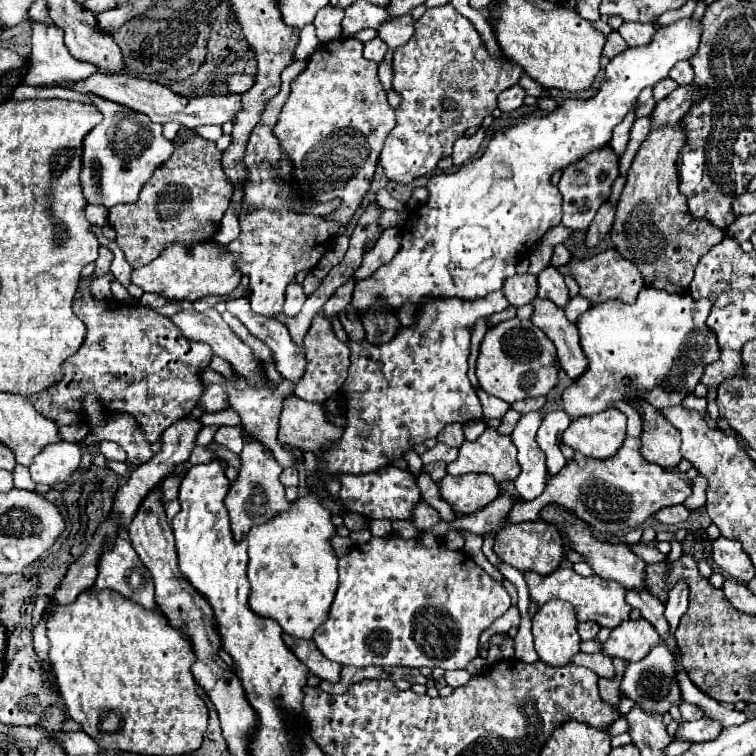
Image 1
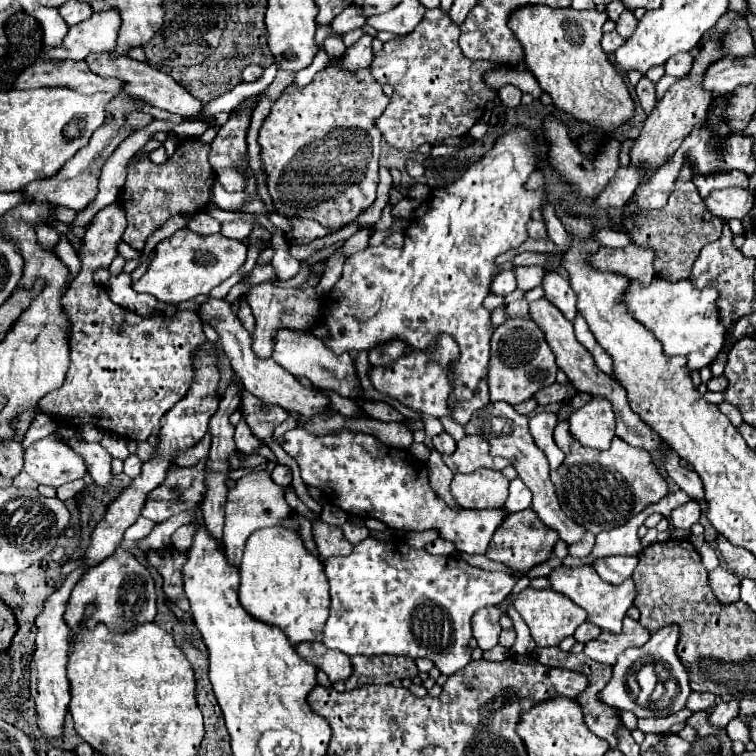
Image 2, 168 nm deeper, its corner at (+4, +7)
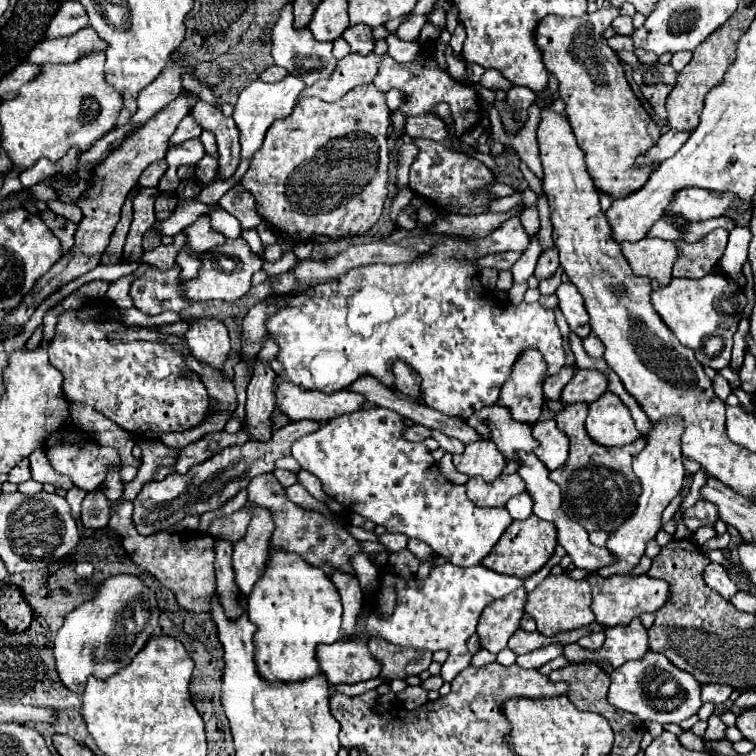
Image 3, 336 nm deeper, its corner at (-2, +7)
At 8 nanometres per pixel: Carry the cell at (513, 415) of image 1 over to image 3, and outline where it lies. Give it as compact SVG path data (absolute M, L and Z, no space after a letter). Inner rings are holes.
M570 365L570 367L564 367L558 375L548 377L548 379L544 381L544 397L546 397L546 399L554 399L554 401L558 401L562 389L564 389L566 383L574 377L576 371L578 371L578 367L576 367L576 365Z

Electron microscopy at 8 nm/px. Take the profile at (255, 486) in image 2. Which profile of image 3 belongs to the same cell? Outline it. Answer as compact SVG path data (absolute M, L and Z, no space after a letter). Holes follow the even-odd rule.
M262 507L252 509L252 521L246 535L234 545L232 565L236 575L236 585L244 597L250 595L254 583L264 573L268 559L268 539L272 535L272 515Z

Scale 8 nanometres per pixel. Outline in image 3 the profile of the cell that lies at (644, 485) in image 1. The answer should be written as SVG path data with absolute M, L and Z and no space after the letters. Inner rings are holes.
M566 403L562 411L556 413L558 427L570 439L570 457L564 467L550 473L550 479L562 489L562 509L564 513L580 523L588 533L592 531L616 531L628 515L634 511L634 497L640 495L640 481L632 471L632 459L644 449L646 439L640 437L622 447L604 447L590 439L584 421L588 415L588 403Z

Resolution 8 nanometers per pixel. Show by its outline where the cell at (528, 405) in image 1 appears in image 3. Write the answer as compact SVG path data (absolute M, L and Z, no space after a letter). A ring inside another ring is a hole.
M580 369L574 379L564 387L562 401L564 403L576 403L596 401L604 391L608 389L608 377L598 369Z

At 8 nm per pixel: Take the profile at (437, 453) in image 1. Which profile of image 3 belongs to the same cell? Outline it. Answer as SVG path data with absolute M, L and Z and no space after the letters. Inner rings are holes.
M432 431L432 437L440 443L440 447L444 449L444 451L448 451L448 453L462 453L464 451L464 443L460 443L458 439L452 439L452 437L448 437L448 435L444 435L444 433L440 433L440 431Z

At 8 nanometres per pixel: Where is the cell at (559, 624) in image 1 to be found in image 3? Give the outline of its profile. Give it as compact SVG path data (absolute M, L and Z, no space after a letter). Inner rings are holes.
M566 573L562 575L548 575L530 595L526 603L526 613L536 619L538 631L546 637L558 635L562 631L572 631L586 627L594 621L594 613L590 609L592 603L592 587L588 581L576 581L568 577Z

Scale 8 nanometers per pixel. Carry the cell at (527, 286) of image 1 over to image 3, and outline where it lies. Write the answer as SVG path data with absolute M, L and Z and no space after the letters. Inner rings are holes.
M550 247L550 249L542 251L534 275L536 275L540 281L542 281L542 279L548 279L548 277L552 277L552 275L556 273L558 267L560 267L560 263L558 263L558 249L556 249L556 247Z

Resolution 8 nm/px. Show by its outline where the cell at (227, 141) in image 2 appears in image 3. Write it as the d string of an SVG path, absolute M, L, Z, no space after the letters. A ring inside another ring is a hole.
M236 183L220 199L220 205L242 223L242 229L256 229L262 223L260 215L256 213L256 203L254 203L252 195L248 195L248 191L244 191L244 187L240 183Z

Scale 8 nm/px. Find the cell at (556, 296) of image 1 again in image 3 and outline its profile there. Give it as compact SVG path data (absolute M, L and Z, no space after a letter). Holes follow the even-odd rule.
M568 281L568 283L562 283L556 291L558 299L560 299L560 309L570 325L570 329L580 335L582 339L588 337L592 333L592 327L590 327L590 317L588 317L588 311L584 307L584 301L582 301L582 295L578 293L578 289Z

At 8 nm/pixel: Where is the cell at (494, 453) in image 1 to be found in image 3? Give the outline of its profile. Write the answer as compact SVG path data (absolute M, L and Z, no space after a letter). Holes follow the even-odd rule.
M478 441L466 445L466 451L462 455L454 455L454 467L460 473L466 473L470 477L480 475L488 483L492 483L504 469L506 459L498 451L496 443L492 441Z

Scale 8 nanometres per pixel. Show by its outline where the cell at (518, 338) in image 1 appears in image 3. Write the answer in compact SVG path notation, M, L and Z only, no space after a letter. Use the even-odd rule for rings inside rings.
M526 351L520 355L512 369L512 379L502 387L498 405L510 409L512 419L534 425L540 419L544 393L544 359L538 351Z

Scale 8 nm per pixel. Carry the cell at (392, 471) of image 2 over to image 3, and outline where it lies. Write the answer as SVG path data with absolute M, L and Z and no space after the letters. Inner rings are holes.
M366 407L356 413L340 415L328 421L320 431L298 439L292 445L292 457L304 471L316 475L326 495L342 503L348 511L358 513L376 525L384 525L390 533L404 533L408 537L422 539L436 555L446 557L458 567L478 565L496 545L500 535L512 523L512 517L504 507L476 507L466 497L466 487L448 481L424 443L410 443L404 439L404 417L392 409Z

